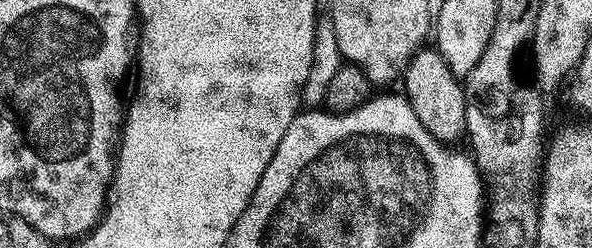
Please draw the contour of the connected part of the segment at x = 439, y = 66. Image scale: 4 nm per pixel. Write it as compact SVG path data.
M419 49L412 55L401 76L402 90L405 92L407 104L417 113L417 121L429 129L435 139L455 141L467 130L467 113L469 101L463 92L460 76L451 72L445 57L441 57L438 49Z

